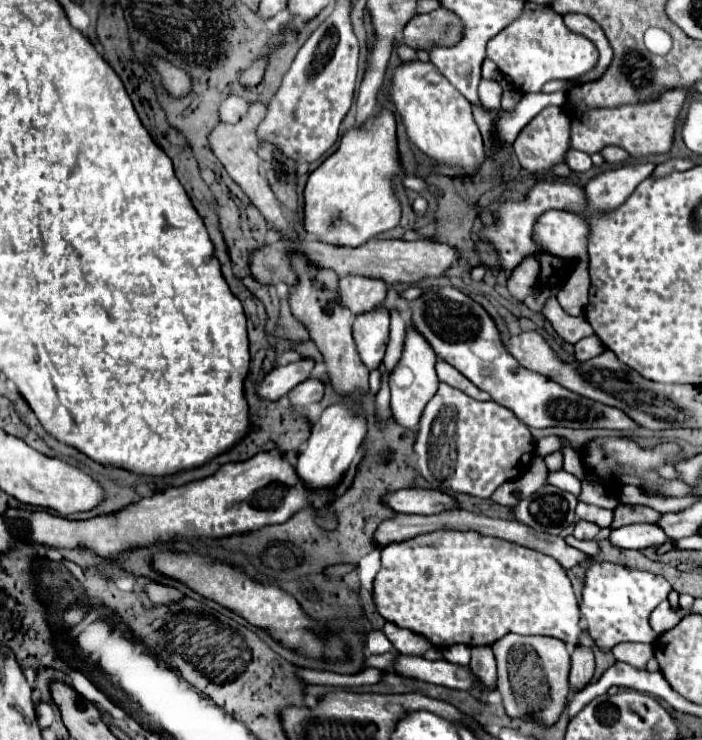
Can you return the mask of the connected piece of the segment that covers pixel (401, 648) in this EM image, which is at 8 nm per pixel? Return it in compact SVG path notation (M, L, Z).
M386 621L382 631L390 639L390 643L396 647L396 651L402 655L424 655L432 647L432 643L424 635L418 635L410 629L402 629L390 621Z

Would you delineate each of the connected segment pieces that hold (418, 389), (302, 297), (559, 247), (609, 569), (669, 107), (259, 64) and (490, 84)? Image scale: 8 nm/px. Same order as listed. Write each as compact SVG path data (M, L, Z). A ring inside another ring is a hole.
M410 323L406 329L406 337L404 337L404 349L402 349L402 357L398 361L398 365L394 367L392 375L390 375L390 391L392 391L392 411L394 417L400 425L414 429L418 427L420 415L424 405L434 397L436 389L438 389L438 377L434 371L434 363L436 363L436 353L432 349L432 345L426 341L426 337Z
M290 251L288 261L290 261L294 273L298 275L298 283L292 285L288 291L290 311L306 327L306 331L310 333L310 339L322 351L324 361L326 361L326 371L330 375L334 389L340 395L352 395L356 389L362 389L366 393L368 391L368 369L362 363L362 359L356 351L354 337L352 337L350 319L354 315L340 301L338 275L332 269L324 269L314 263L308 263L308 259L298 251Z
M548 209L542 213L532 231L532 239L548 253L570 261L588 261L590 225L586 213L566 209Z
M592 563L586 571L580 611L588 623L588 633L602 651L610 651L622 641L654 643L656 633L648 625L648 615L656 605L666 600L672 585L662 577L648 571L634 571L614 563Z
M678 89L678 91L666 91L656 101L642 105L588 111L586 121L578 121L578 113L568 113L572 121L572 147L578 151L586 151L588 155L600 153L608 145L618 145L626 149L632 157L668 153L674 143L674 131L682 103L684 103L684 89Z
M260 57L260 59L250 67L250 69L246 69L246 71L242 73L240 83L244 83L244 85L256 85L256 83L260 83L260 81L262 81L264 67L266 67L266 59Z
M480 81L480 87L478 87L478 95L480 95L480 101L484 107L494 107L498 109L500 107L500 97L502 97L502 85L498 81Z

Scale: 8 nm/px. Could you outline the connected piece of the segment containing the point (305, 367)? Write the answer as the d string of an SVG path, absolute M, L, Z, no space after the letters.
M302 357L294 363L272 369L264 377L262 385L258 387L258 395L264 399L270 399L270 401L278 401L280 397L288 395L288 391L292 391L296 385L306 381L310 377L314 365L316 365L316 361L312 357Z

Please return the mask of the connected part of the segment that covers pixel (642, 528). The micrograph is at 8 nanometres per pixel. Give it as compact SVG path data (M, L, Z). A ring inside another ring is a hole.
M638 523L638 525L624 525L610 533L610 541L622 549L646 549L646 547L660 547L668 541L666 533L658 525Z

